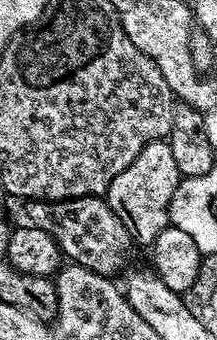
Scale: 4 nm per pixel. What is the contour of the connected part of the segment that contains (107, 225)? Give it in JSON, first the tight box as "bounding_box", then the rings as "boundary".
{"bounding_box":[25,195,132,277],"boundary":[[[85,195],[79,199],[32,199],[25,204],[25,207],[25,222],[36,229],[44,229],[44,233],[48,233],[48,237],[57,241],[63,256],[71,264],[87,267],[107,277],[117,276],[117,271],[121,272],[127,266],[127,264],[125,265],[126,254],[130,251],[132,236],[130,230],[124,225],[124,221],[120,221],[120,217],[116,217],[116,213],[105,198],[97,195]]]}

